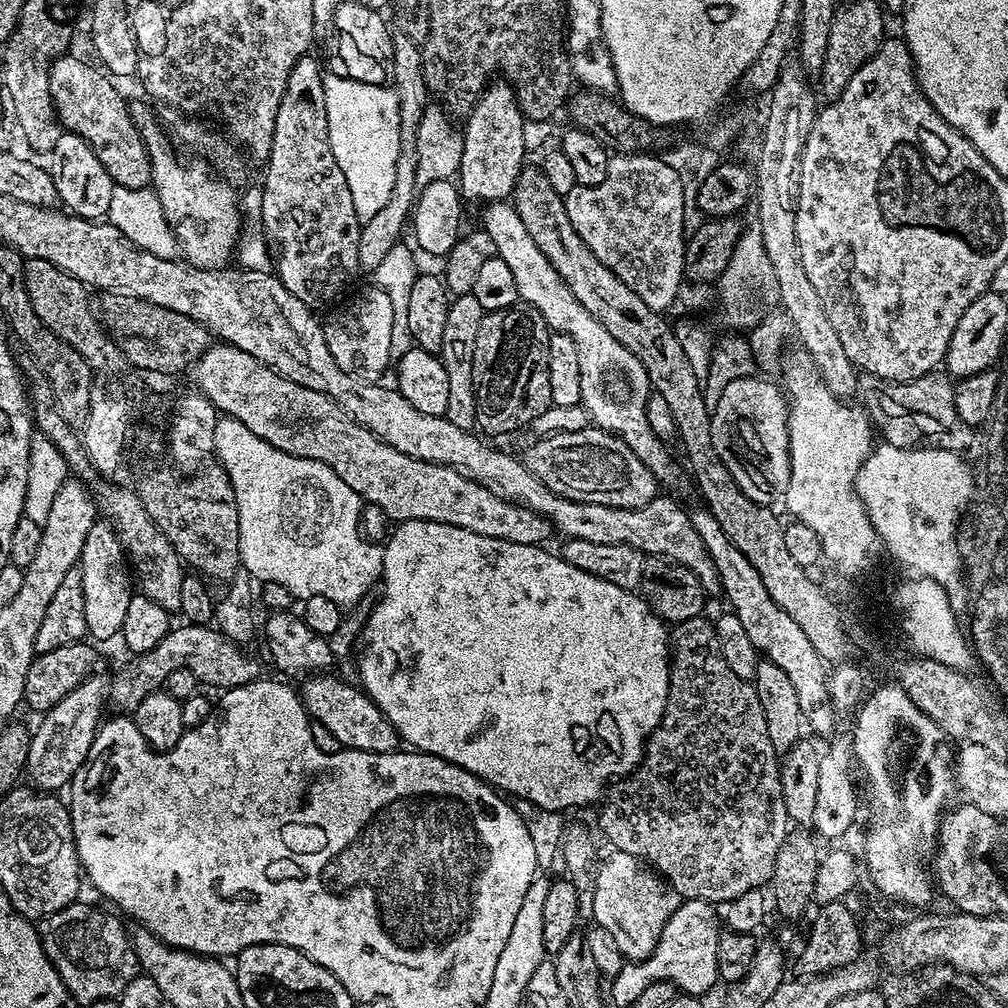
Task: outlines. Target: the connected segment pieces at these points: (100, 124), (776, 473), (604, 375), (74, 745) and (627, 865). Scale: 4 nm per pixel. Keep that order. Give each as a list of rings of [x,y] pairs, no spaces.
[[[71,54],[57,56],[52,61],[48,70],[50,94],[60,127],[92,145],[98,162],[106,166],[106,174],[110,174],[113,185],[147,189],[152,183],[152,162],[141,129],[132,118],[129,101],[120,97],[119,90],[111,84],[113,81],[93,64]]]
[[[749,378],[730,382],[729,385],[722,390],[721,401],[718,402],[717,408],[710,414],[710,434],[712,435],[713,442],[716,446],[718,458],[725,464],[726,470],[734,478],[734,482],[738,484],[741,490],[744,492],[746,498],[754,501],[758,504],[771,505],[772,499],[779,497],[783,493],[784,489],[788,486],[788,479],[790,478],[790,470],[792,469],[792,460],[788,456],[788,404],[786,403],[786,396],[783,391],[780,392],[772,384],[767,384],[764,380],[758,380],[759,378]]]
[[[488,202],[483,208],[482,230],[490,234],[496,255],[513,271],[520,290],[520,300],[536,308],[552,332],[566,334],[574,342],[582,378],[580,404],[588,411],[591,423],[625,440],[644,458],[645,466],[656,475],[657,481],[670,479],[676,472],[676,464],[668,457],[663,442],[656,437],[648,421],[648,395],[651,397],[654,389],[646,374],[646,366],[642,366],[639,358],[622,346],[618,338],[610,334],[610,330],[606,330],[606,326],[598,322],[598,318],[594,318],[594,314],[590,314],[590,310],[586,310],[586,306],[582,306],[574,294],[570,294],[570,286],[562,282],[558,270],[554,270],[546,254],[538,250],[538,242],[530,238],[530,230],[526,230],[522,218],[511,203]]]
[[[93,674],[78,684],[61,702],[43,713],[37,728],[33,729],[29,744],[25,775],[27,781],[39,791],[58,792],[71,783],[78,769],[89,756],[90,746],[99,728],[102,706],[106,704],[108,682]]]
[[[613,851],[605,864],[595,869],[596,886],[594,888],[594,904],[592,916],[608,931],[610,939],[616,943],[616,948],[628,962],[639,962],[654,955],[660,942],[660,935],[668,919],[675,916],[682,903],[682,898],[673,890],[671,884],[663,876],[657,874],[645,861],[639,860],[625,852]]]

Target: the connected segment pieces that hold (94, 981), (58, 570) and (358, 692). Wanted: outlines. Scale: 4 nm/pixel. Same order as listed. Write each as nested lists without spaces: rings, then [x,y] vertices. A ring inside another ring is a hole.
[[[83,902],[71,904],[68,908],[63,908],[60,912],[47,917],[39,925],[38,931],[48,961],[54,966],[58,978],[62,978],[66,990],[75,998],[77,1005],[91,1006],[96,1000],[119,997],[131,980],[138,975],[135,950],[130,946],[129,929],[124,929],[124,924],[118,917],[111,916],[100,908],[91,908]]]
[[[79,478],[65,480],[62,490],[58,490],[58,498],[54,498],[54,506],[50,508],[50,518],[46,518],[42,525],[42,543],[38,546],[34,562],[24,569],[24,576],[37,580],[66,578],[66,574],[79,565],[83,543],[96,521],[98,509],[88,485]]]
[[[312,674],[309,675],[300,686],[300,697],[304,703],[304,708],[309,717],[318,723],[324,724],[326,729],[340,741],[345,749],[357,749],[360,752],[380,753],[395,752],[399,749],[400,739],[390,721],[381,713],[381,710],[369,697],[367,693],[359,687],[352,685],[334,677],[332,674]]]

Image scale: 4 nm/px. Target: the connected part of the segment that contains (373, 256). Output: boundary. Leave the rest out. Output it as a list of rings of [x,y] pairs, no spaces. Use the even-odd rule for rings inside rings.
[[[404,96],[397,99],[399,102],[399,152],[398,162],[395,163],[394,189],[391,190],[390,199],[386,205],[382,206],[374,218],[365,221],[361,227],[358,260],[359,266],[363,271],[375,272],[380,264],[385,262],[390,253],[395,249],[395,242],[402,232],[402,228],[411,217],[415,207],[416,197],[420,185],[417,182],[418,152],[417,134],[420,122],[425,112],[404,112]]]

